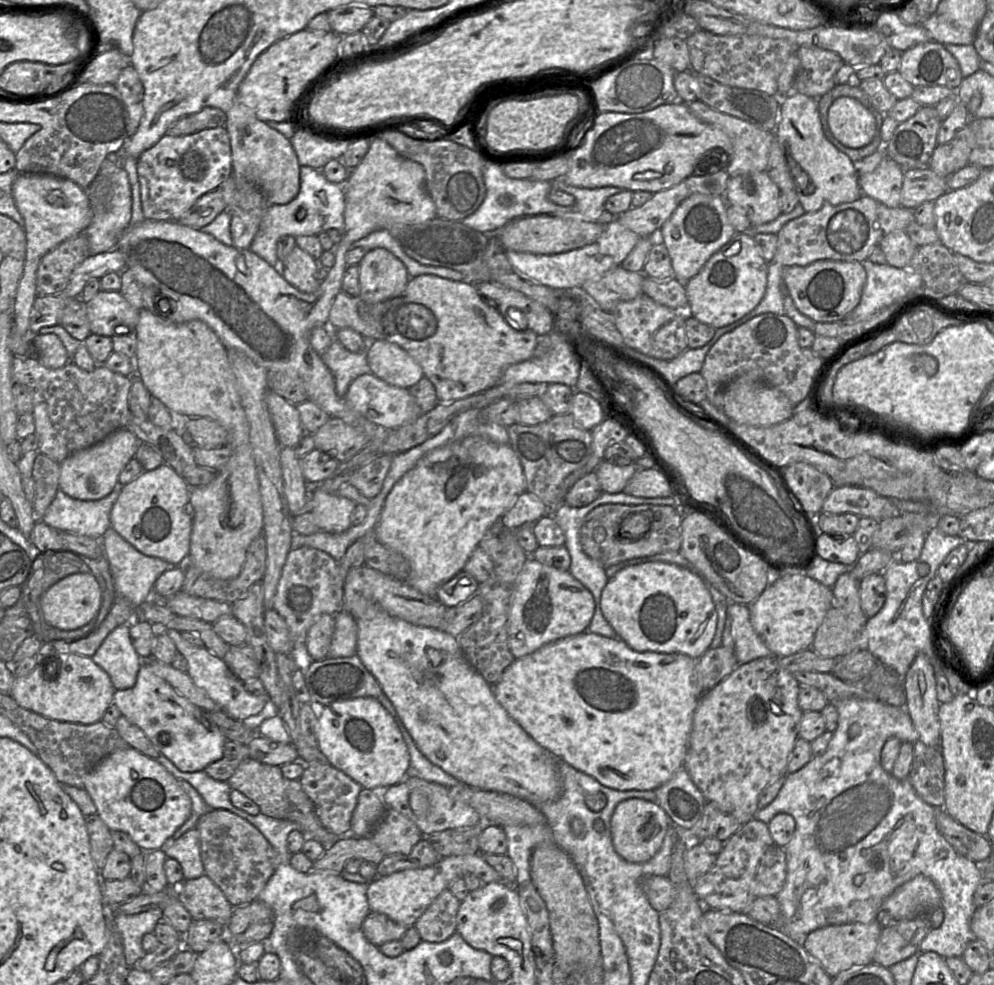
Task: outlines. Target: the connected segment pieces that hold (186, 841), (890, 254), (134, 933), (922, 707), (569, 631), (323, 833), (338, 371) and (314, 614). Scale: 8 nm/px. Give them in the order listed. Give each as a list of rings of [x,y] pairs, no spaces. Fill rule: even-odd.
[[[196,828],[186,831],[170,847],[164,849],[164,852],[167,857],[180,863],[184,880],[205,874],[200,855],[200,833]]]
[[[902,230],[887,234],[878,246],[885,254],[886,263],[900,269],[909,269],[909,263],[918,247]]]
[[[155,908],[134,915],[114,914],[114,921],[123,941],[123,951],[129,967],[136,965],[146,953],[142,948],[142,938],[147,933],[153,933],[160,918],[162,908]]]
[[[919,653],[903,678],[908,711],[918,740],[928,746],[940,747],[940,722],[935,670],[928,657]]]
[[[529,555],[517,576],[509,603],[506,629],[510,652],[518,659],[548,643],[585,632],[594,611],[592,593],[568,570],[544,565]]]
[[[251,758],[243,760],[234,774],[227,780],[233,790],[238,790],[254,801],[260,813],[266,816],[297,823],[307,838],[320,842],[325,850],[331,848],[340,839],[324,828],[314,808],[313,802],[303,791],[299,780],[289,780],[281,772],[280,766],[272,766],[255,761]]]
[[[334,336],[321,357],[334,376],[336,392],[340,397],[345,396],[354,379],[370,372],[366,352],[350,352]]]
[[[304,546],[291,549],[282,569],[274,597],[273,609],[277,611],[287,623],[294,639],[294,649],[296,646],[305,645],[309,628],[321,614],[326,613],[335,616],[344,610],[344,580],[340,574],[338,562],[328,553],[315,548]]]

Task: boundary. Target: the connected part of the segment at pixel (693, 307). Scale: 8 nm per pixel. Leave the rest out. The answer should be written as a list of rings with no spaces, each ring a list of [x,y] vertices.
[[[750,232],[735,236],[705,263],[699,273],[684,282],[687,315],[714,329],[730,325],[751,312],[762,300],[767,286],[768,262]]]

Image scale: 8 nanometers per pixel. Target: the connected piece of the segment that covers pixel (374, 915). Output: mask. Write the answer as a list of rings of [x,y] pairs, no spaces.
[[[370,911],[362,923],[363,934],[378,947],[392,940],[400,940],[408,928],[387,915],[374,911]]]

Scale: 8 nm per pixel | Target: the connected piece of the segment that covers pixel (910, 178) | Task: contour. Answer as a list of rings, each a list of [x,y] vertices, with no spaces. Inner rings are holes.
[[[929,167],[908,169],[904,172],[901,206],[915,209],[926,201],[935,201],[948,189],[947,179]]]

